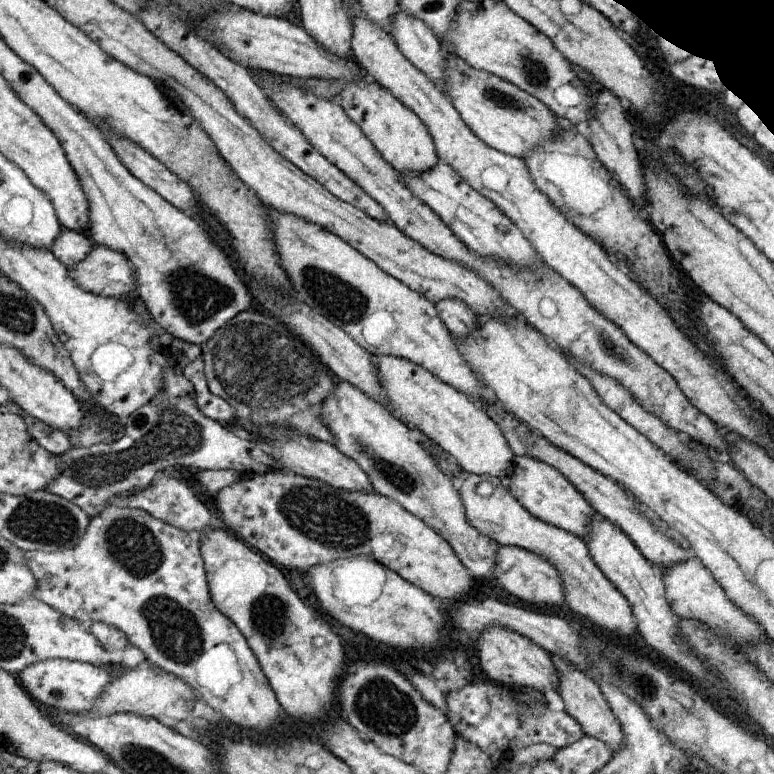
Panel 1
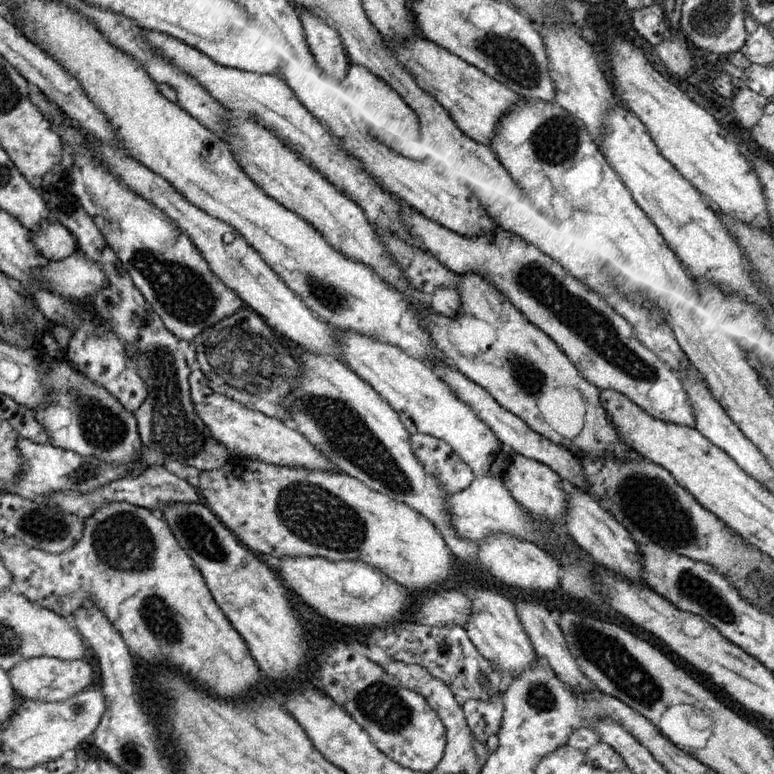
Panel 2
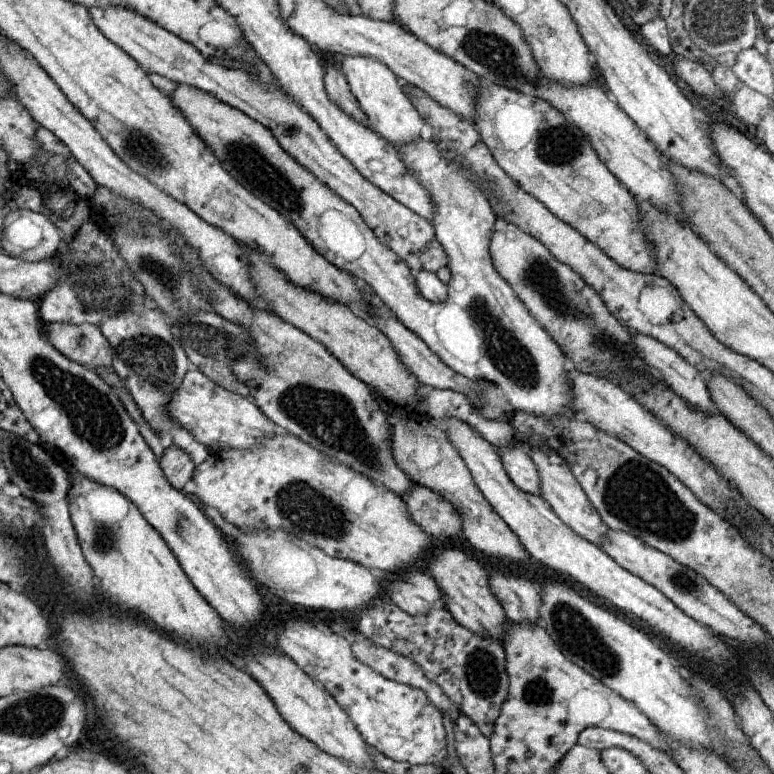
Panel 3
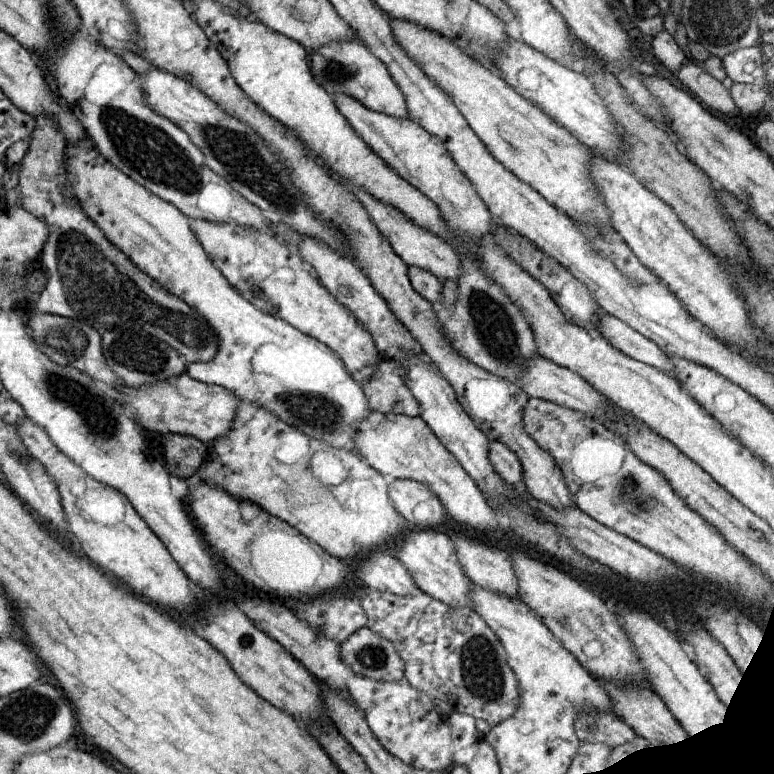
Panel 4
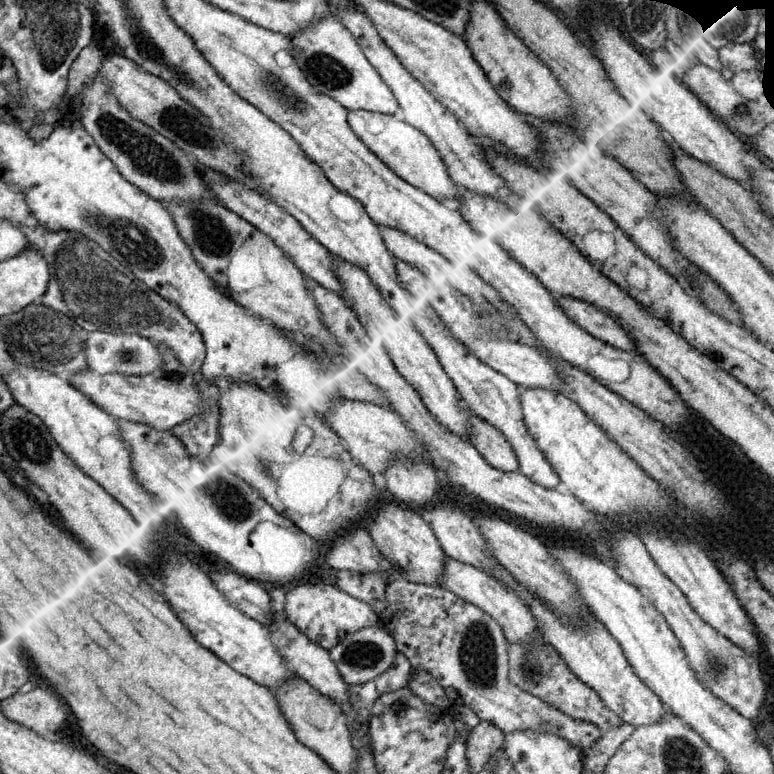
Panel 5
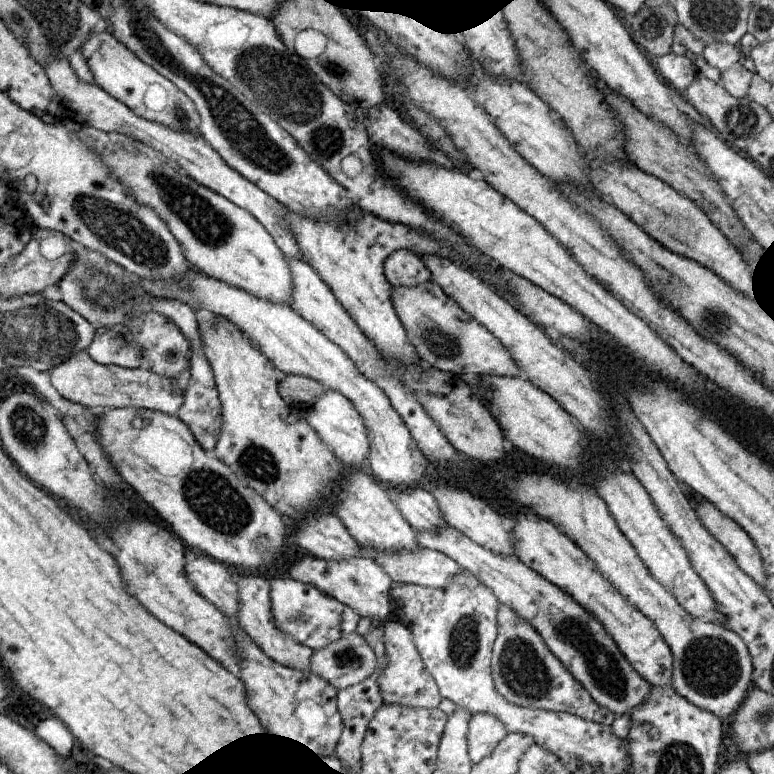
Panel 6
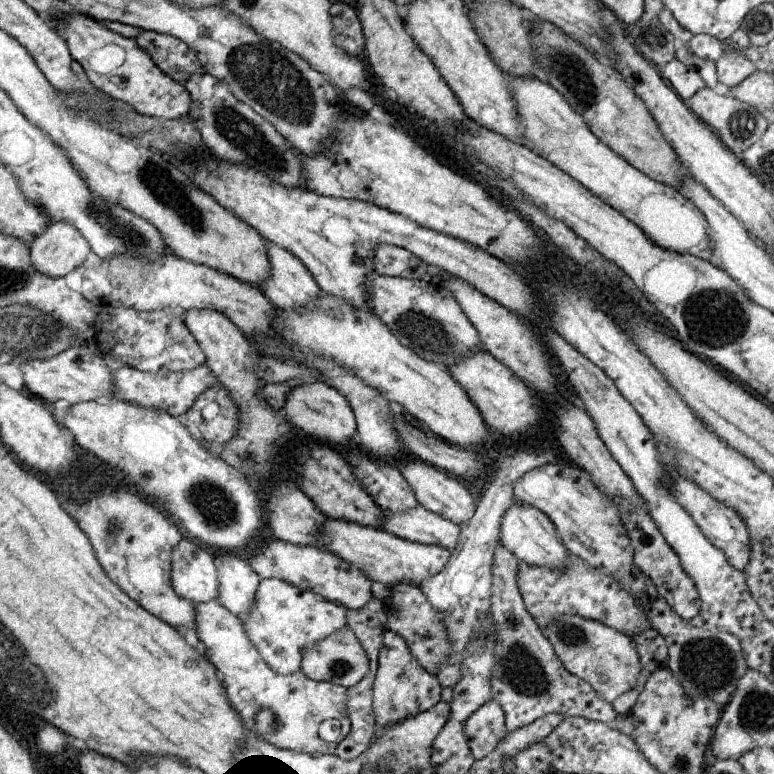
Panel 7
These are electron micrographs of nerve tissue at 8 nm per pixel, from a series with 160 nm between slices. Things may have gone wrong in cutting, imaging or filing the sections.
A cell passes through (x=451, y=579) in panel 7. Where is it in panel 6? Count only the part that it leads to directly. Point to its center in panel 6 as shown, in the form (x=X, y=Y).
(x=455, y=628)

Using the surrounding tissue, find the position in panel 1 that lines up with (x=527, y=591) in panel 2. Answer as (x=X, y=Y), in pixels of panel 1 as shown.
(x=523, y=589)

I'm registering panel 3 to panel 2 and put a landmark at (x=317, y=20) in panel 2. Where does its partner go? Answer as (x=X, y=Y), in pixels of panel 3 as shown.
(x=321, y=22)

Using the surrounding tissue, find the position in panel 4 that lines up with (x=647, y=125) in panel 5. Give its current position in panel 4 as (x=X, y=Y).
(x=644, y=129)

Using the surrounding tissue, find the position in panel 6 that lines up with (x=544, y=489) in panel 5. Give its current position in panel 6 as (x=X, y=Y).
(x=541, y=492)

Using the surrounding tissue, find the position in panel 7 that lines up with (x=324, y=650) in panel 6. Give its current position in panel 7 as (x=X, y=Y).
(x=324, y=650)

